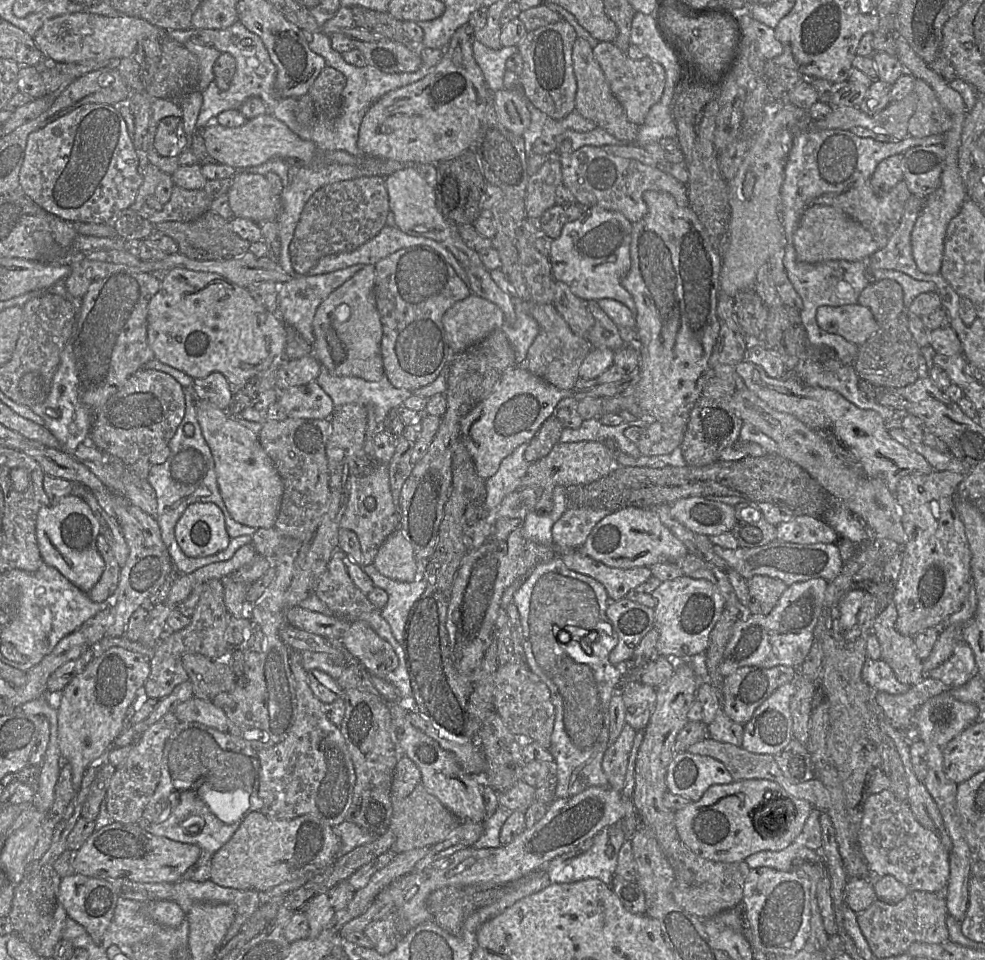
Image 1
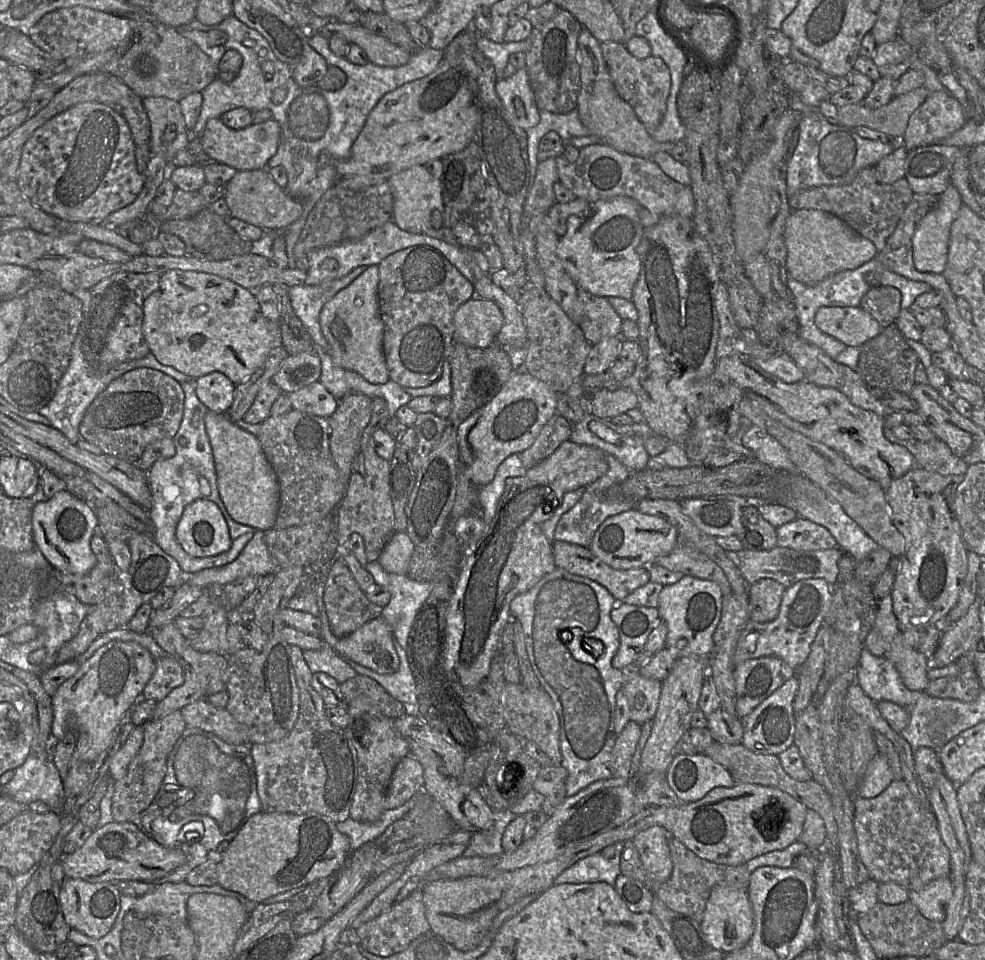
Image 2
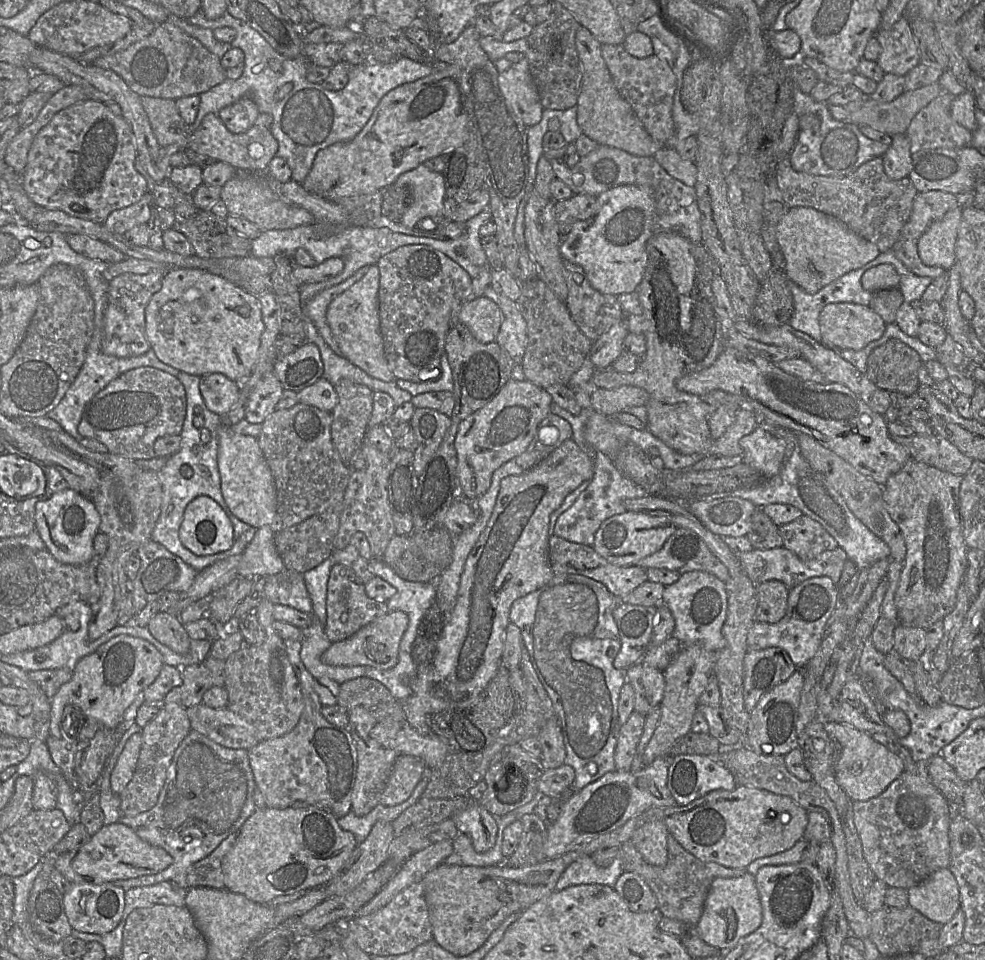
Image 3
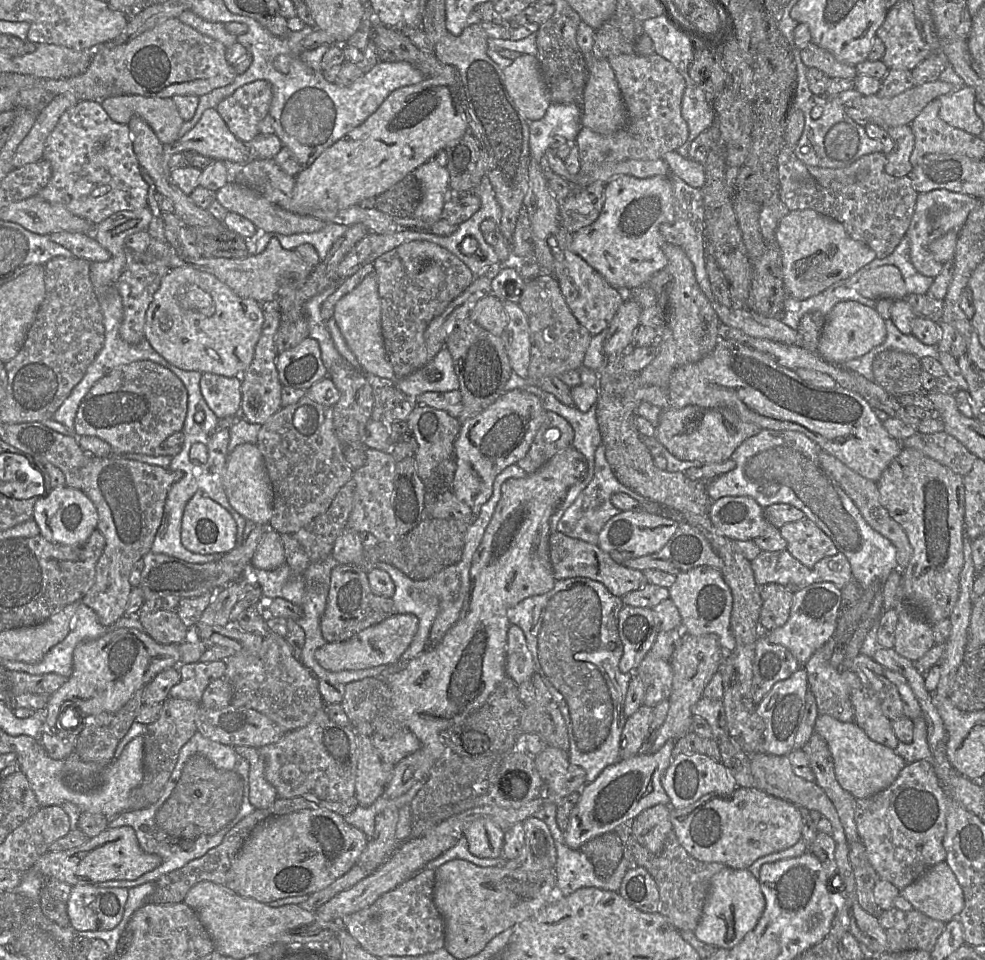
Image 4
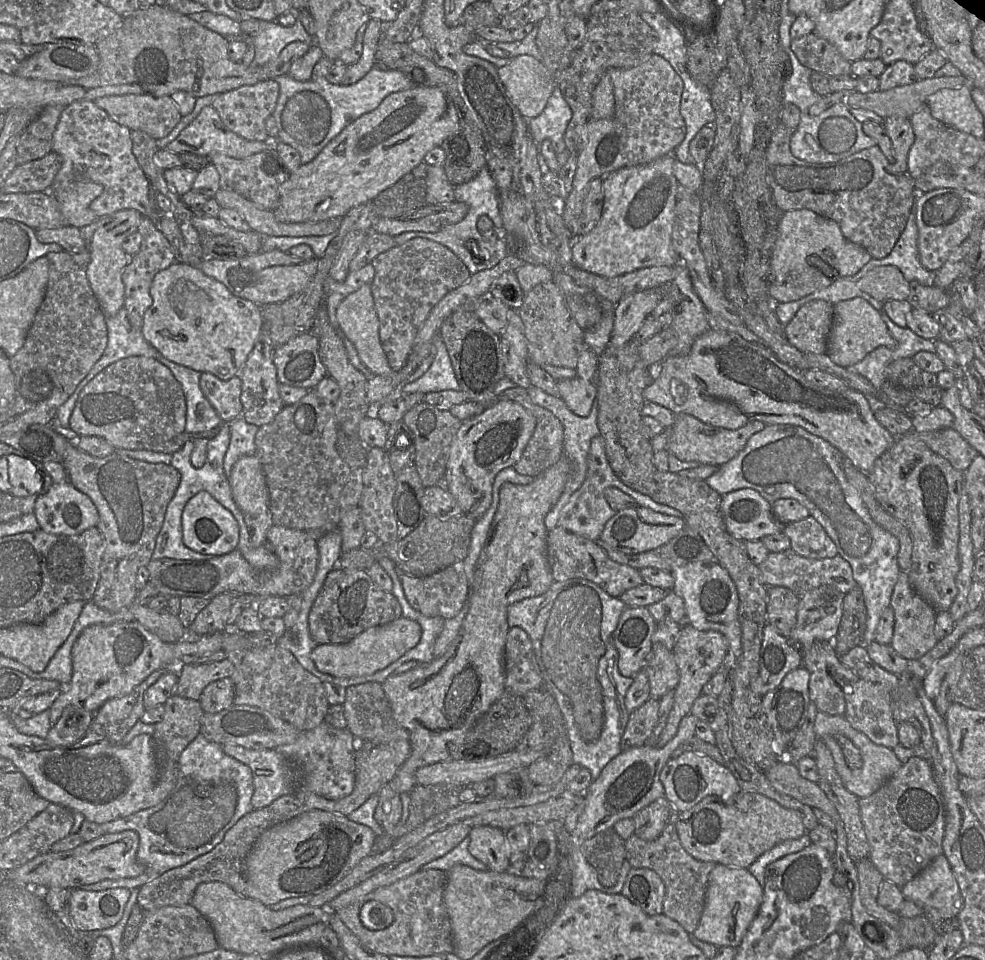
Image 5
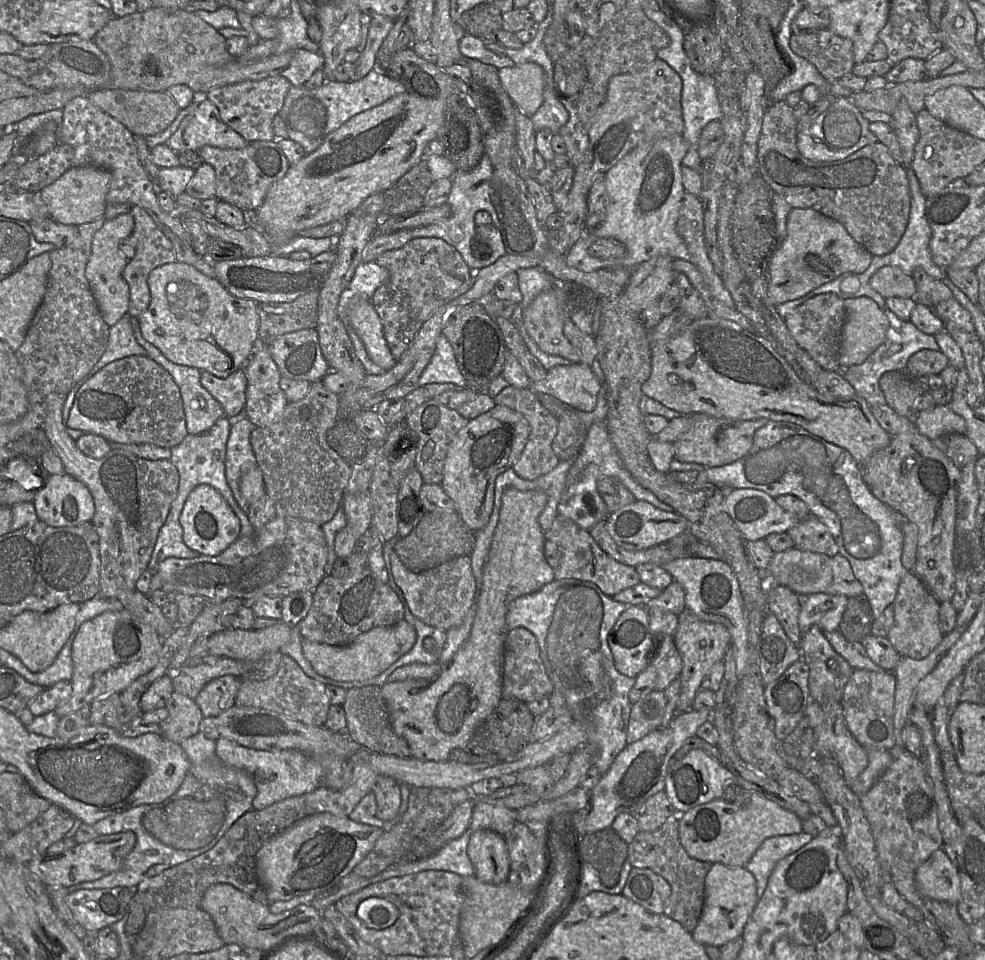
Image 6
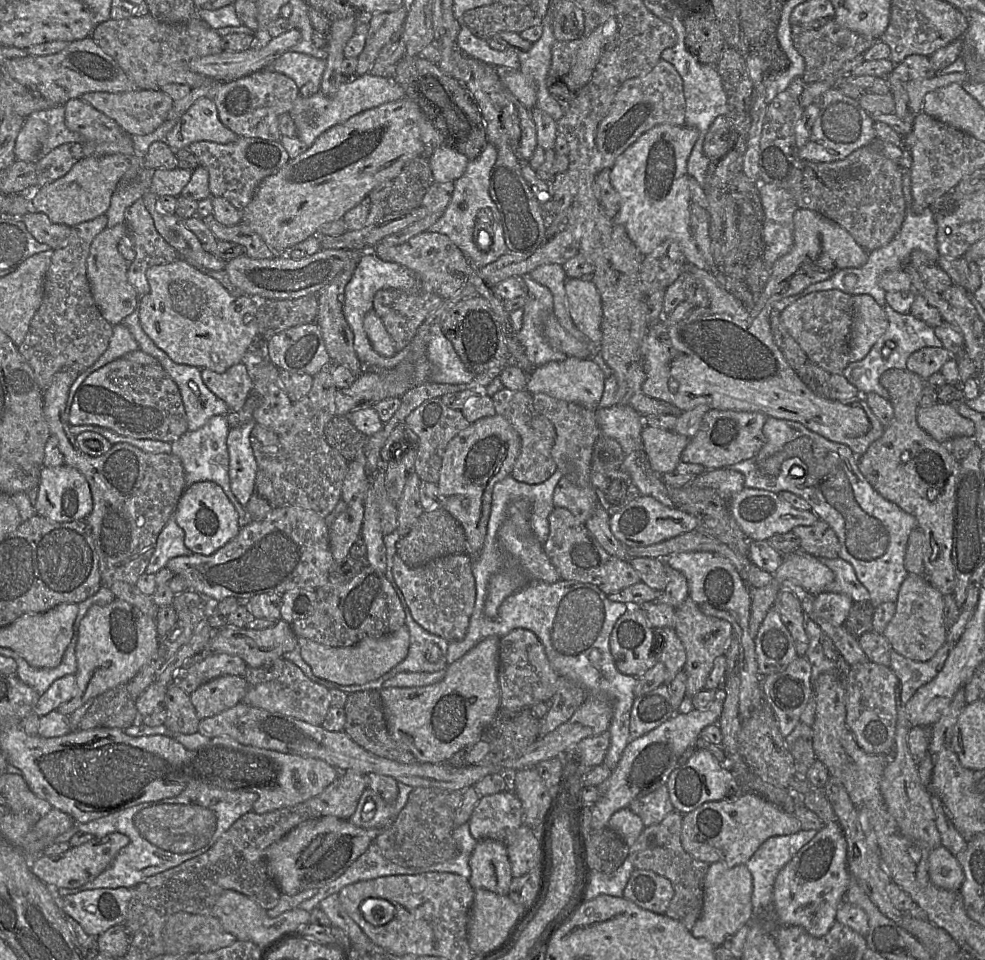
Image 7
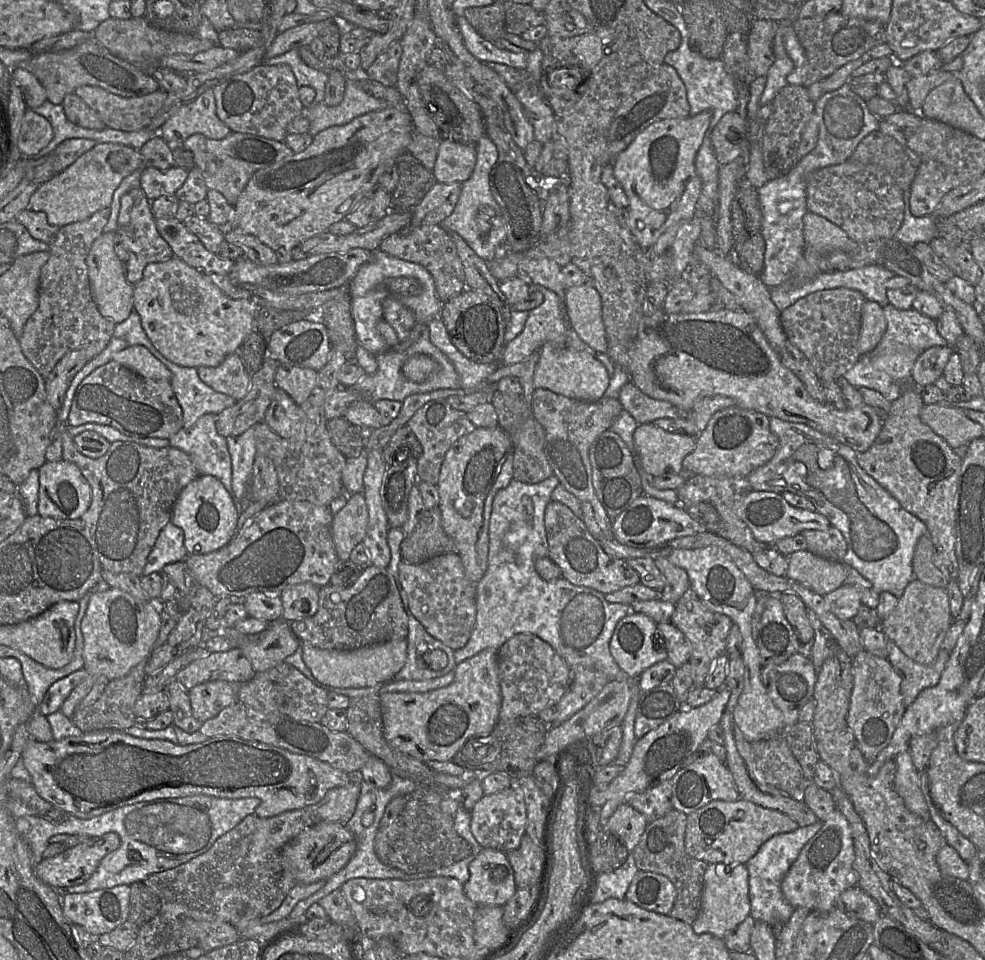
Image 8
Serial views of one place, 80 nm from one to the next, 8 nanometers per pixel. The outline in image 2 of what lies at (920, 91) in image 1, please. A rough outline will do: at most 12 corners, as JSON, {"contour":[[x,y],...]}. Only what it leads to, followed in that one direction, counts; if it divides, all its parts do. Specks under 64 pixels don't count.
{"contour":[[947,90],[930,92],[901,139],[908,151],[938,144],[966,123]]}

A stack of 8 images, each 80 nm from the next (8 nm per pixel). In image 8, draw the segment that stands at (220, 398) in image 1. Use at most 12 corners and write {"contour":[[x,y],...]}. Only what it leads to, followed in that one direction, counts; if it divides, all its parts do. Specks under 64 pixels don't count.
{"contour":[[237,352],[216,367],[197,367],[207,386],[236,401],[252,376]]}

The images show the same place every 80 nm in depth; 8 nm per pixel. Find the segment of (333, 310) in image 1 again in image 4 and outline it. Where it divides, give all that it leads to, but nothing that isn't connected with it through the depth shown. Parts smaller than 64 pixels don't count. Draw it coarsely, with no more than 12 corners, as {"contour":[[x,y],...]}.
{"contour":[[374,270],[336,303],[334,319],[361,367],[395,382]]}

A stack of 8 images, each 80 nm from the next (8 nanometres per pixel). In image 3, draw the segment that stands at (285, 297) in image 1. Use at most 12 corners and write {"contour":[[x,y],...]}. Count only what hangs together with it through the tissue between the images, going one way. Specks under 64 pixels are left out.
{"contour":[[370,266],[344,282],[318,293],[304,307],[326,344],[342,352],[328,325],[327,309],[336,297],[358,282]]}

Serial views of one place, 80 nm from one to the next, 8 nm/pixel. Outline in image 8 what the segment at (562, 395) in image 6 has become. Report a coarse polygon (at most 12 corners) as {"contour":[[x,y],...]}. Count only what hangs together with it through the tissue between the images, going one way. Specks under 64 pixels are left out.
{"contour":[[546,342],[535,389],[594,402],[610,377],[595,355]]}

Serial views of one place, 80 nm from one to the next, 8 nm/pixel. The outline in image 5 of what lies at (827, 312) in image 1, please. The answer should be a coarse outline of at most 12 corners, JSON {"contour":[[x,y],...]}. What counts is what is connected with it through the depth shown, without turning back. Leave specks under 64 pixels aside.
{"contour":[[861,297],[834,306],[827,352],[847,368],[897,348],[880,311]]}

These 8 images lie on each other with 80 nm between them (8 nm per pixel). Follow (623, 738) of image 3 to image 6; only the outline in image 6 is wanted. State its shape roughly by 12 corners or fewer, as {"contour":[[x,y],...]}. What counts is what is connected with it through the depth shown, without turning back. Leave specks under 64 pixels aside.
{"contour":[[653,690],[631,707],[626,742],[660,728],[664,691]]}

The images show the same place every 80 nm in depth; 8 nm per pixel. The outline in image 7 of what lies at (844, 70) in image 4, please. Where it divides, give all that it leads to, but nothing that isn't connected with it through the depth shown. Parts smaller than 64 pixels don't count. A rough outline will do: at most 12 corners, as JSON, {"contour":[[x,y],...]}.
{"contour":[[834,19],[793,28],[803,80],[836,77],[874,42]]}

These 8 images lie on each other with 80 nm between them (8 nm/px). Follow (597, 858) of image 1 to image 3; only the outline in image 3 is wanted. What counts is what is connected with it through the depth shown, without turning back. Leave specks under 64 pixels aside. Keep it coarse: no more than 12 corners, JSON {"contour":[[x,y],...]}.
{"contour":[[621,850],[606,868],[591,856],[572,862],[555,890],[580,884],[614,888],[623,873]]}

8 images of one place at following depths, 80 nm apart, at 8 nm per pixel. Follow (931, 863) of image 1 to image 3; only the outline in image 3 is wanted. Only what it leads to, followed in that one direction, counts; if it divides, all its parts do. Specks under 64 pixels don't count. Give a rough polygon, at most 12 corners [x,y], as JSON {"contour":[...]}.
{"contour":[[927,762],[852,802],[876,879],[908,890],[950,864],[952,804]]}

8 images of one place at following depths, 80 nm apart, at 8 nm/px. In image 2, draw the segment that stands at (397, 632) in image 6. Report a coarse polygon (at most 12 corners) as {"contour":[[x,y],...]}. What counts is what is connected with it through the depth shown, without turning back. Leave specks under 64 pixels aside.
{"contour":[[382,617],[338,638],[336,653],[379,674],[399,668]]}

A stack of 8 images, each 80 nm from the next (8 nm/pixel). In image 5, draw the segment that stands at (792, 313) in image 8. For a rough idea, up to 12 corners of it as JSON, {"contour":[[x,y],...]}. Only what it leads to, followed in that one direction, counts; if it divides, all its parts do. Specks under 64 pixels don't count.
{"contour":[[804,304],[785,325],[803,353],[826,354],[834,305]]}

